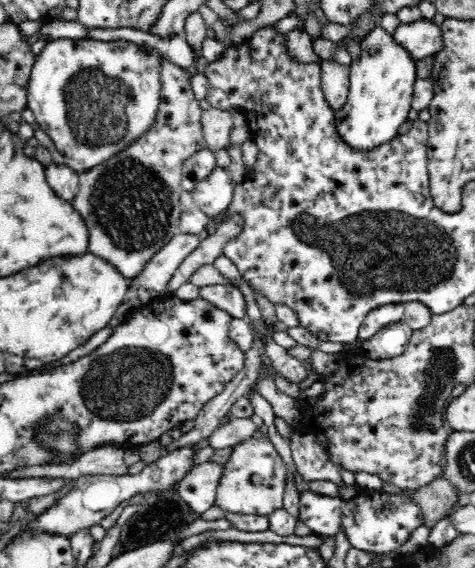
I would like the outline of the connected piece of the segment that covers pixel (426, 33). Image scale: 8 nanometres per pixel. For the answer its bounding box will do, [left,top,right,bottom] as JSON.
[393,18,443,62]

